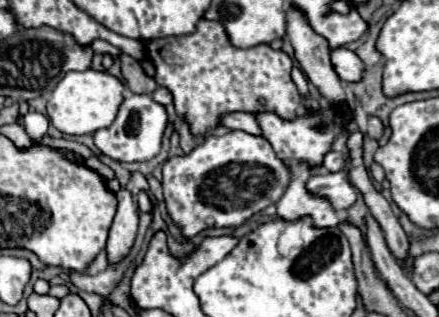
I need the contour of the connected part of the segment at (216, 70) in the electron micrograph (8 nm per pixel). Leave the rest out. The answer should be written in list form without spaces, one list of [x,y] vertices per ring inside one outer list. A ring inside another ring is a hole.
[[[201,19],[195,33],[187,37],[153,39],[147,53],[157,69],[155,81],[173,93],[175,111],[189,121],[195,135],[207,133],[231,111],[275,111],[283,119],[293,119],[301,109],[301,95],[291,81],[293,61],[289,55],[269,45],[239,49],[229,43],[223,25],[217,21]]]

